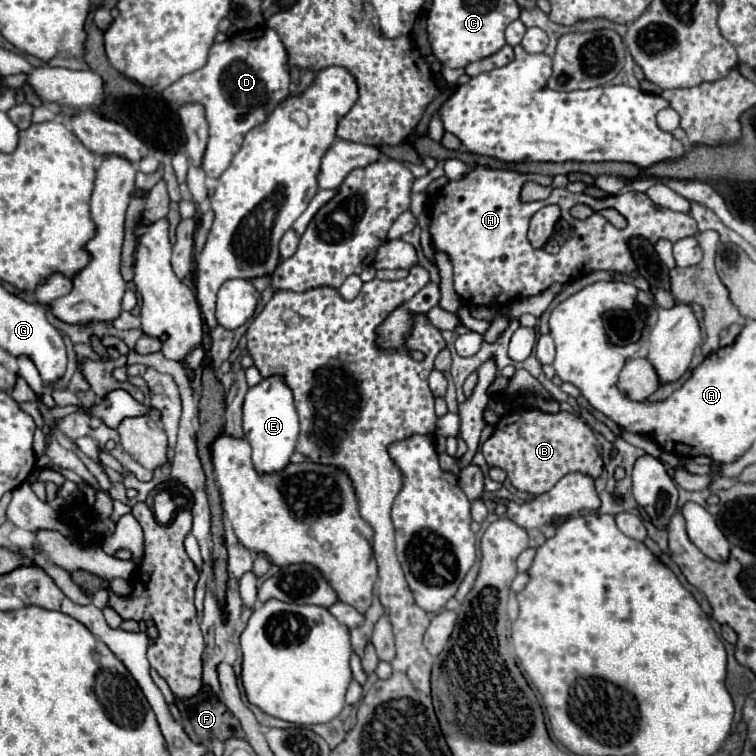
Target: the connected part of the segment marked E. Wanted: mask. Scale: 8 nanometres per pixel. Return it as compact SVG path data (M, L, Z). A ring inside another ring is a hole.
M282 376L264 378L260 384L248 388L244 400L244 438L252 446L252 462L258 472L278 472L294 454L298 438L298 412L294 408L294 398L290 386L286 386Z

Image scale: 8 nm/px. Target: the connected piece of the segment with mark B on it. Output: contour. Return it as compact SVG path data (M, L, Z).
M520 408L496 424L494 434L482 444L482 454L490 468L502 468L516 490L528 494L548 492L562 476L580 472L590 478L598 478L604 470L602 456L598 452L598 440L584 420L570 412L546 414L538 408Z

